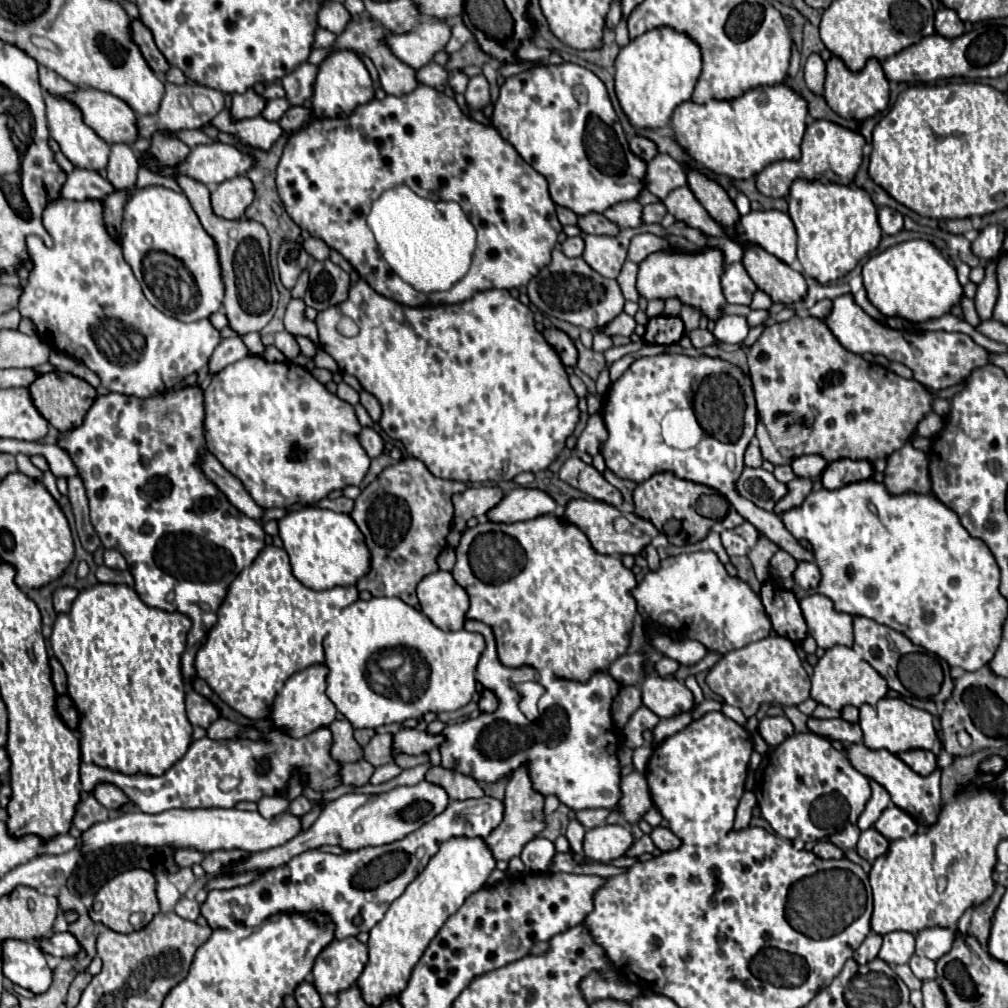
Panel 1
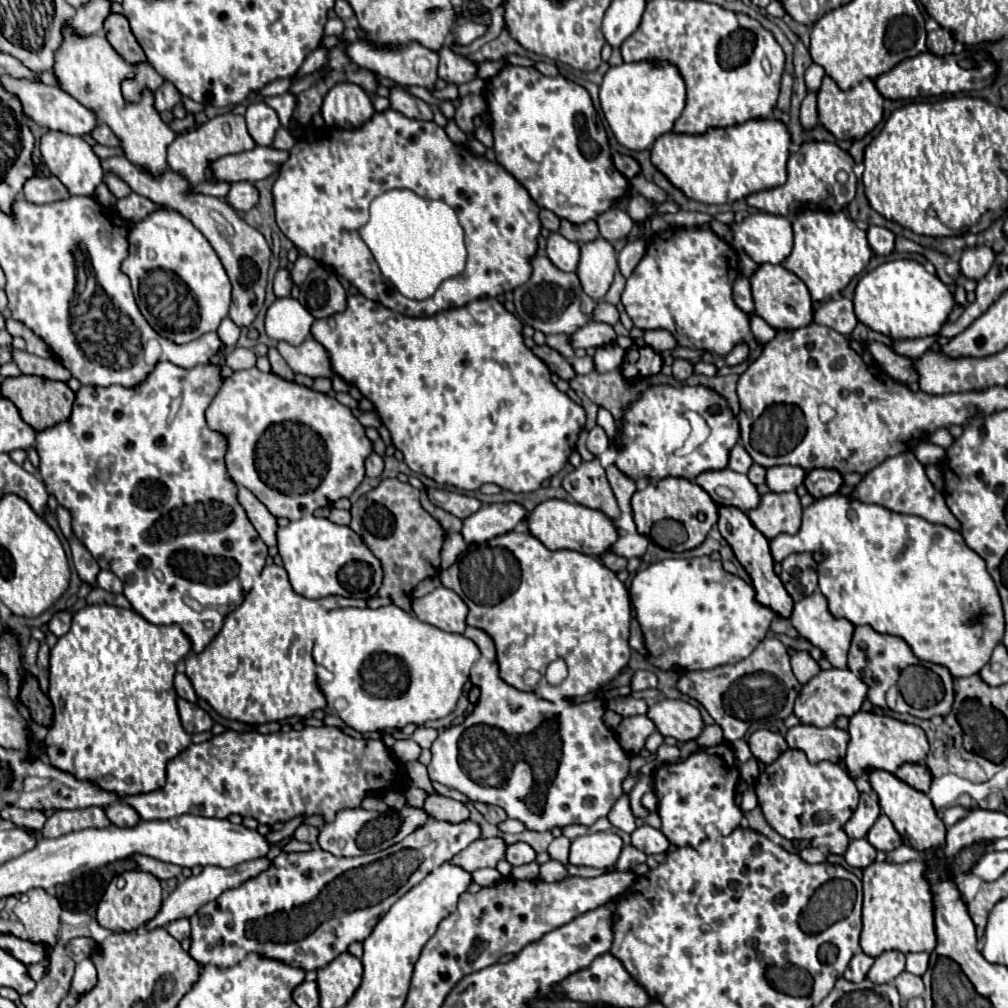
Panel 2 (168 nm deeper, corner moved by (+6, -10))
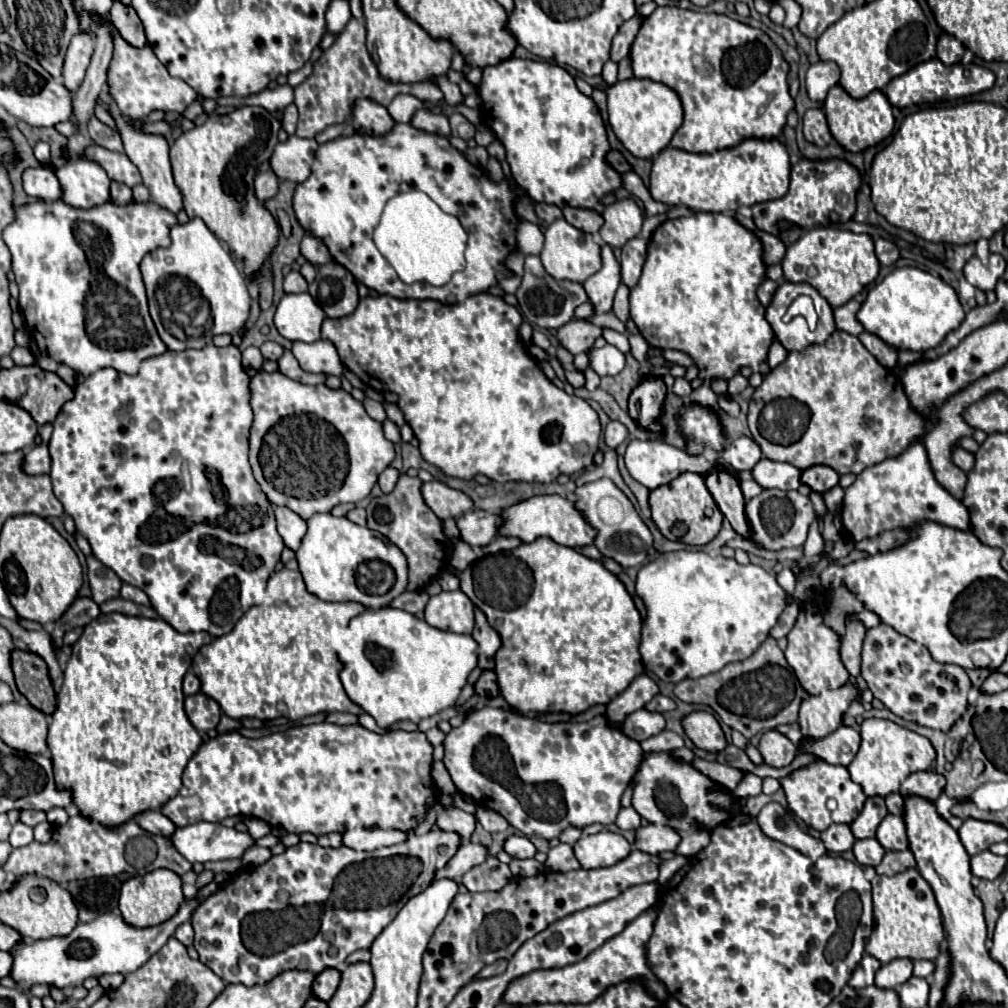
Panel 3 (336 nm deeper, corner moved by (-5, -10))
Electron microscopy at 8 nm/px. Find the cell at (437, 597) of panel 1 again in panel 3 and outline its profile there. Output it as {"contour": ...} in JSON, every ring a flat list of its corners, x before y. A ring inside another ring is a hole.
{"contour":[[461,590,431,596,425,606,425,622,439,630,471,634,475,624,473,602]]}

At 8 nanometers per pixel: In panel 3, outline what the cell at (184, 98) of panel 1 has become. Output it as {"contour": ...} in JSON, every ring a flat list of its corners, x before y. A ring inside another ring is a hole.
{"contour":[[95,116,89,120,89,136,95,144,107,148,107,150,113,150,113,152,123,152,123,144,121,144,121,136,111,130,109,126,105,126,101,120,97,120]]}

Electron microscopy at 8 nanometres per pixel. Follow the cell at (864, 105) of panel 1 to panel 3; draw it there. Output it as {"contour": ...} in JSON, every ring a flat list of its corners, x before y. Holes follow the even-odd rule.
{"contour":[[833,86,827,94,823,110,825,110,825,116,827,116,829,130,831,130,833,138,847,152,863,152,869,146,879,144,881,140,885,140,893,132,893,126,895,126,895,118,891,114,891,104,885,98,885,94,879,92,879,90,871,92,863,100,855,100,841,86]]}

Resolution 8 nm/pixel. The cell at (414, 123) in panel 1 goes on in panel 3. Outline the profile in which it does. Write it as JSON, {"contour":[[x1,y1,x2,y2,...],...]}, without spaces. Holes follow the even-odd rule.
{"contour":[[395,124,395,128,385,136,353,134,353,136,343,136,343,138,321,144,321,148,317,150,317,164,313,166,311,176,305,182,301,182,295,190,293,208,295,208,299,224,311,234,315,234,317,238,323,238,335,262,345,266,355,276,355,280,365,284,367,288,379,294,395,296,395,298,415,298,415,300,429,298,437,302,461,302,463,298,471,294,487,292,489,286,495,286,497,284,495,274,505,270,503,260,507,258,511,250,517,250,515,228,519,223,515,220,515,210,513,210,515,194,519,194,519,190,509,188,507,180,503,180,501,184,495,184,493,180,489,180,489,176,481,168,469,164,465,156,447,142,447,138,439,138,437,134,415,130,411,124],[409,190,425,192,443,212,459,218,461,226,465,228,469,236,467,250,465,250,465,268,461,272,455,272,453,278,445,286,431,286,427,282,405,284,395,274,391,264,383,258,383,254,379,254,371,238,373,230,379,224,379,218,387,200]]}

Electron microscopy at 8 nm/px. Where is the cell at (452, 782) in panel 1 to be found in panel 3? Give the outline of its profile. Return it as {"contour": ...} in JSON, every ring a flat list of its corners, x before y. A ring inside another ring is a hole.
{"contour":[[459,808,437,812,437,826,443,832,455,832,455,834,459,834,463,842,469,842,471,834,475,832,475,824,477,824,475,816,463,812]]}

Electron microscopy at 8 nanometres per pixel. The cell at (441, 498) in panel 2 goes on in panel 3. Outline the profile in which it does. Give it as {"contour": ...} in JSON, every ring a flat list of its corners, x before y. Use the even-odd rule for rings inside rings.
{"contour":[[429,480,421,484,421,494,425,504,435,512,437,518,457,518,459,514,473,508,473,502,459,490,449,488,443,482]]}

